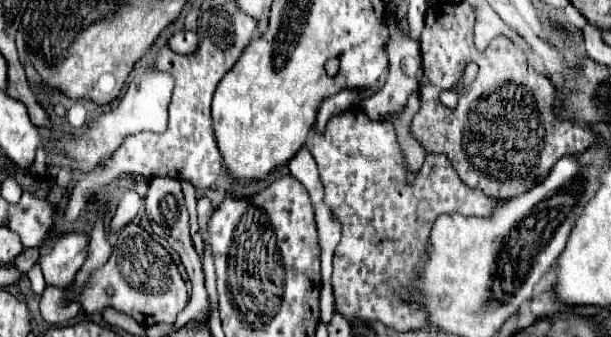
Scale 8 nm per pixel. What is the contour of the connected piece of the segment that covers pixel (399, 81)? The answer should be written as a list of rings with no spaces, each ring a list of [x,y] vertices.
[[[388,20],[388,30],[390,30],[390,42],[386,46],[386,52],[388,52],[388,80],[384,84],[382,90],[378,90],[374,96],[370,98],[364,98],[362,100],[362,110],[368,114],[368,118],[372,120],[386,120],[398,112],[404,110],[406,102],[408,102],[408,96],[416,92],[418,88],[418,82],[420,82],[420,76],[422,76],[422,58],[420,58],[420,48],[418,48],[418,42],[408,38],[408,34],[404,34],[396,20]]]

